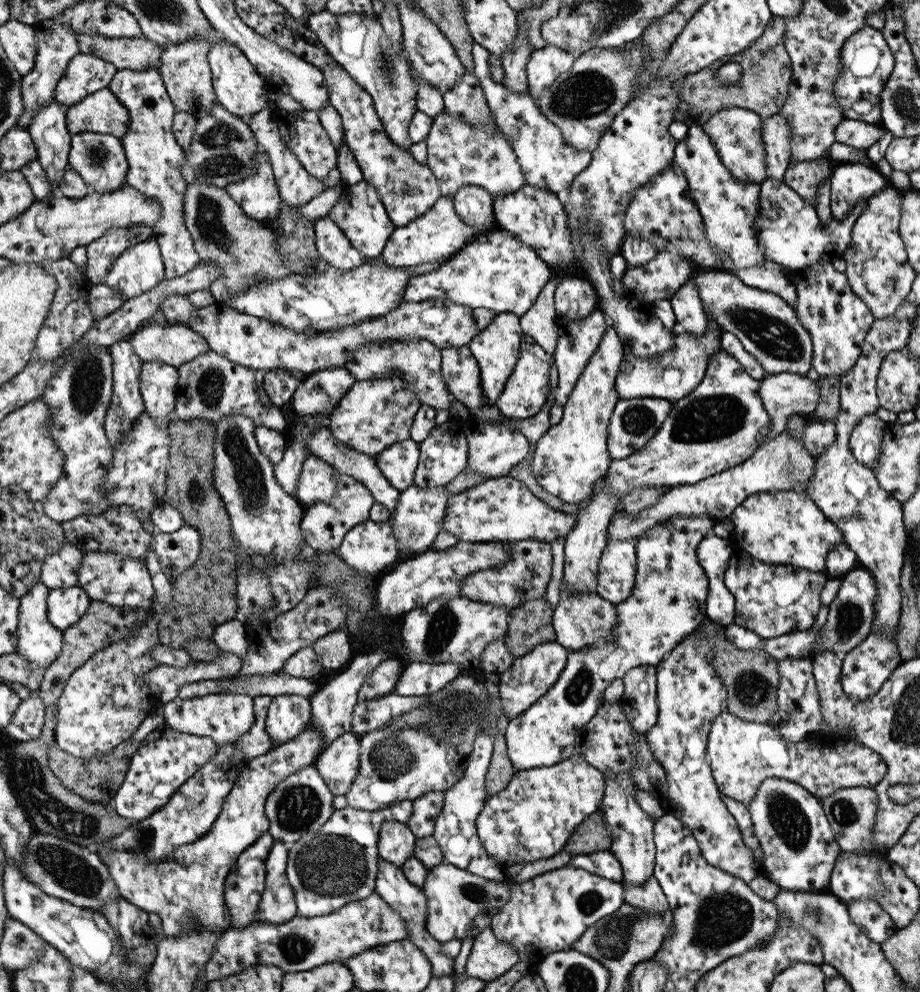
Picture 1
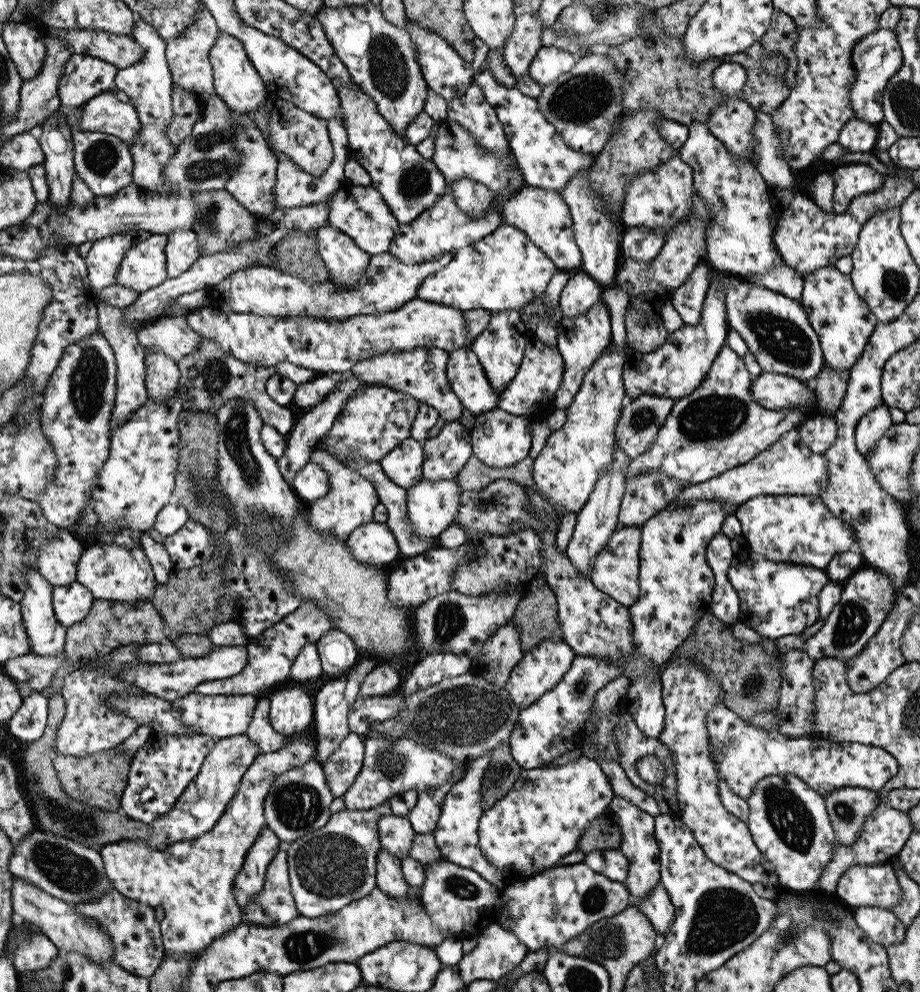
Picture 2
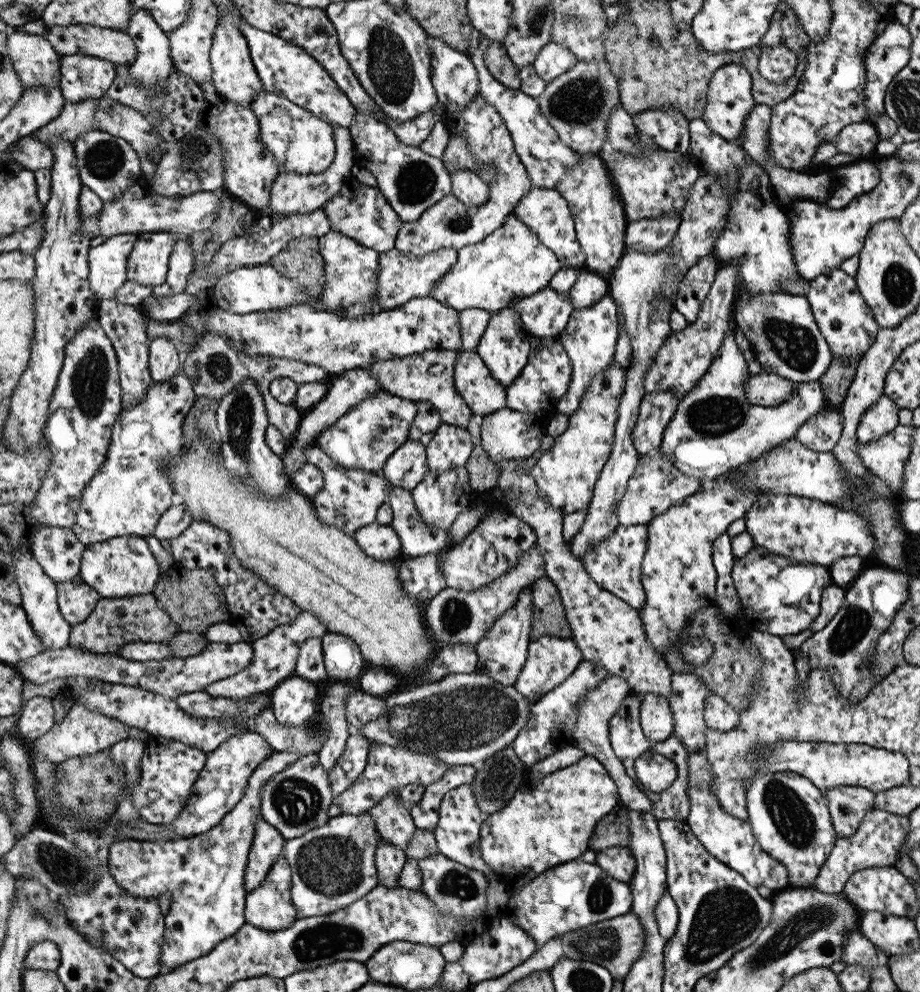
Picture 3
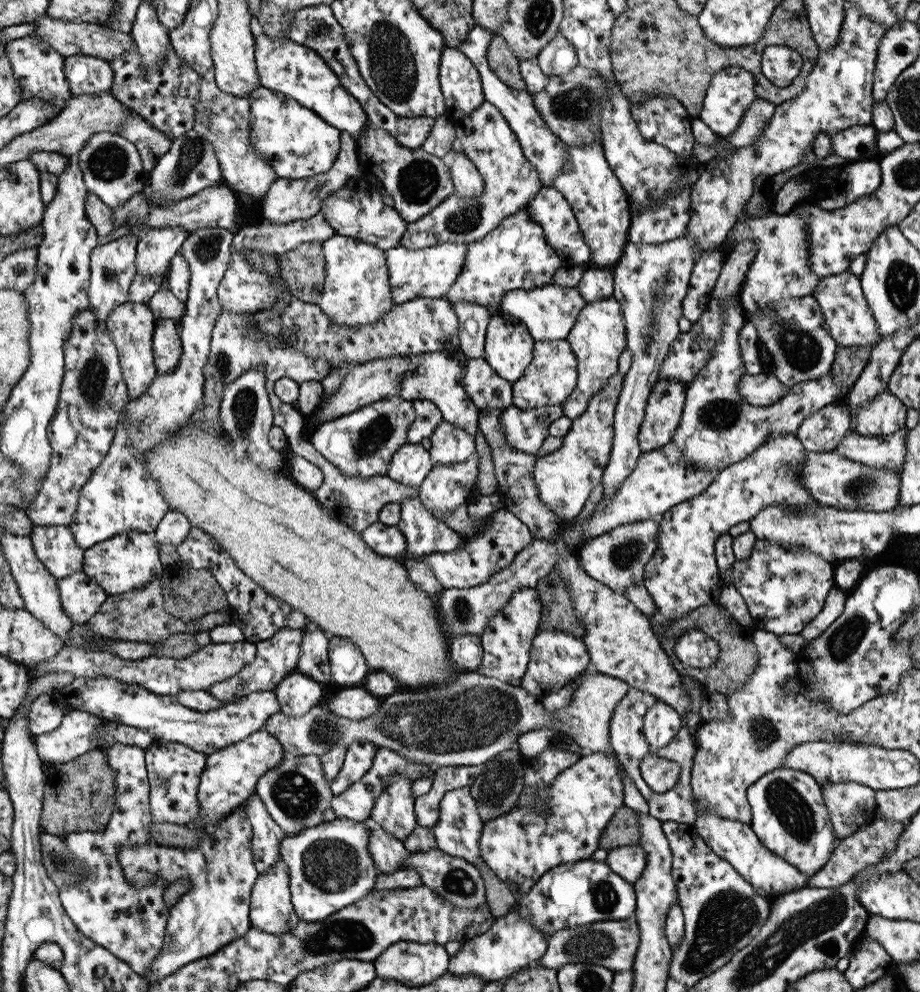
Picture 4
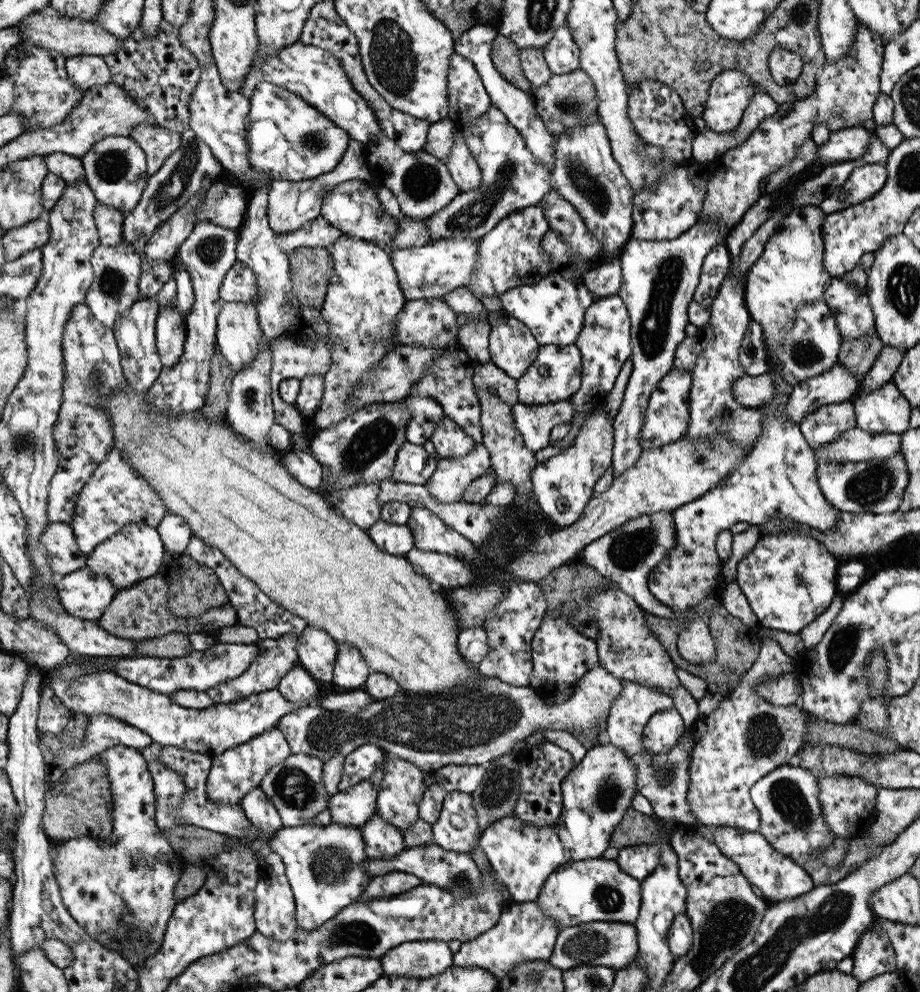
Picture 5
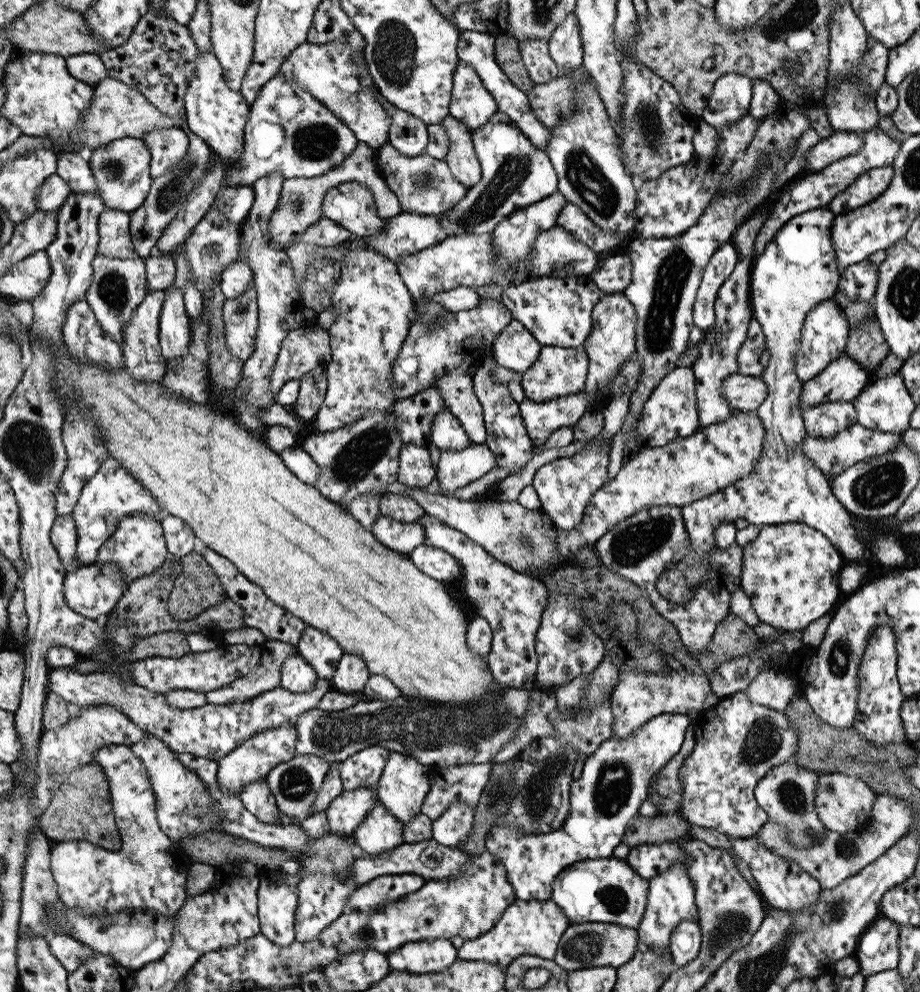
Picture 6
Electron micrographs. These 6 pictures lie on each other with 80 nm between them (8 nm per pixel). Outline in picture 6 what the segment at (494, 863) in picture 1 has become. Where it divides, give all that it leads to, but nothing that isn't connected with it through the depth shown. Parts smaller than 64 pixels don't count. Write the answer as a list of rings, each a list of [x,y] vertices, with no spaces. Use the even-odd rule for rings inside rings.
[[[454,801],[442,816],[433,820],[433,835],[442,846],[460,848],[469,839],[475,821],[475,811],[464,801]]]

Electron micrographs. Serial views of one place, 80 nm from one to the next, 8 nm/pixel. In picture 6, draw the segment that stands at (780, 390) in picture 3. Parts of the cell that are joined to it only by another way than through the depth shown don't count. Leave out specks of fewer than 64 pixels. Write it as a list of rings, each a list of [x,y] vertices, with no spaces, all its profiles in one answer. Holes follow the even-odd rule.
[[[736,373],[724,379],[723,393],[733,409],[748,412],[756,410],[764,402],[768,396],[768,385],[760,376]]]

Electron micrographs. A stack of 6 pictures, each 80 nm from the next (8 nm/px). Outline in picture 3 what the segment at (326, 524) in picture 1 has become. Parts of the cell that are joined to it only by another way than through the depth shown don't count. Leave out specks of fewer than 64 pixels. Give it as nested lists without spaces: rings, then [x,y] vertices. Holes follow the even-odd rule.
[[[314,445],[307,446],[305,453],[307,462],[317,466],[323,474],[324,486],[310,499],[324,524],[338,527],[353,538],[358,528],[376,523],[378,510],[389,502],[388,493],[394,487],[388,479],[376,473],[344,468]]]

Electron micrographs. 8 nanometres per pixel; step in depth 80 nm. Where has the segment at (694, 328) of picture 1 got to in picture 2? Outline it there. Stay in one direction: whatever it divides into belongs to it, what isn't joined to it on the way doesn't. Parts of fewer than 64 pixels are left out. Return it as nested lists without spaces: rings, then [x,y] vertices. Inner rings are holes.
[[[704,258],[690,273],[687,281],[670,294],[670,301],[685,326],[696,326],[700,323],[703,302],[710,288],[709,280],[716,272]]]

